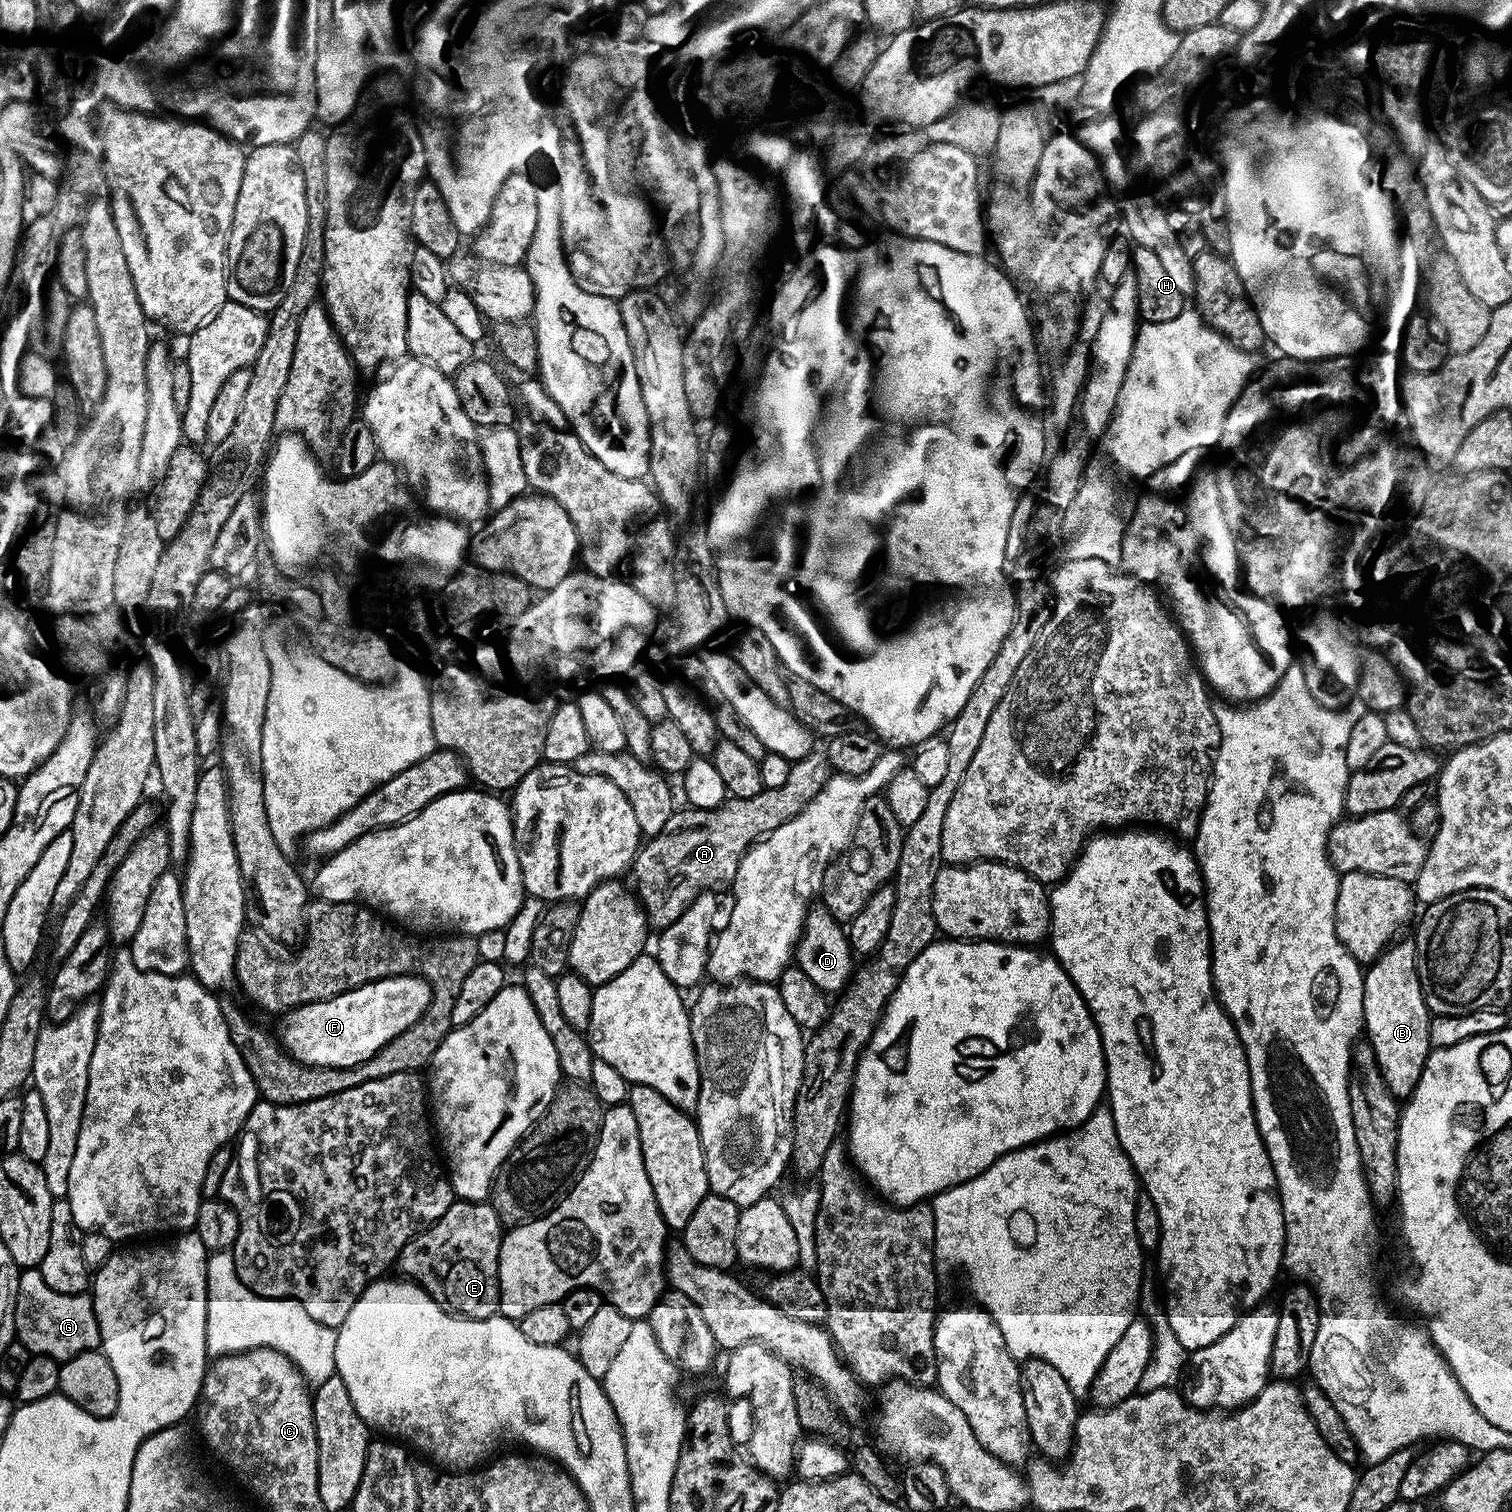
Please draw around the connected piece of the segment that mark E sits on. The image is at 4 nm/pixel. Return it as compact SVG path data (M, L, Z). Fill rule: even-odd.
M457 1199L446 1210L446 1214L442 1214L442 1218L438 1218L434 1223L428 1225L427 1228L421 1228L418 1235L410 1242L406 1242L406 1246L400 1252L398 1261L399 1275L407 1278L411 1283L417 1284L424 1293L430 1298L434 1298L434 1302L438 1302L441 1308L446 1312L452 1313L453 1316L464 1316L468 1320L485 1320L491 1316L497 1315L500 1310L500 1241L502 1239L502 1225L498 1214L492 1209L491 1203L481 1202L479 1200L461 1200Z

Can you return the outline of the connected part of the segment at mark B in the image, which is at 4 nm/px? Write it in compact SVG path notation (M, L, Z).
M1411 939L1402 940L1393 943L1379 958L1367 965L1364 972L1363 1031L1366 1033L1367 1043L1371 1044L1374 1050L1374 1058L1378 1058L1378 1070L1382 1070L1382 1078L1386 1078L1386 1086L1390 1094L1398 1098L1407 1098L1412 1095L1412 1091L1416 1089L1422 1078L1422 1070L1428 1061L1432 1043L1428 1025L1430 1013L1416 973L1416 945Z

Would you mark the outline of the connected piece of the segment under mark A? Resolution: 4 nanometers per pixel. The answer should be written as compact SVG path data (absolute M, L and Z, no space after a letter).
M814 750L792 764L783 786L764 787L758 794L741 800L728 798L712 809L684 806L681 812L680 809L673 811L666 826L641 847L634 861L636 884L640 887L638 899L649 925L656 930L668 928L700 892L716 886L712 884L731 882L744 852L799 813L816 796L829 775L827 755Z

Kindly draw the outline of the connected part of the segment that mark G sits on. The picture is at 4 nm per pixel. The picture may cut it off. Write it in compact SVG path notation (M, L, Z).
M25 1268L21 1271L16 1295L15 1339L25 1344L29 1353L49 1356L63 1362L79 1352L99 1349L101 1347L100 1335L102 1335L102 1329L99 1322L96 1321L96 1307L92 1304L91 1295L58 1294L58 1290L50 1290L50 1286L46 1286L39 1268Z

